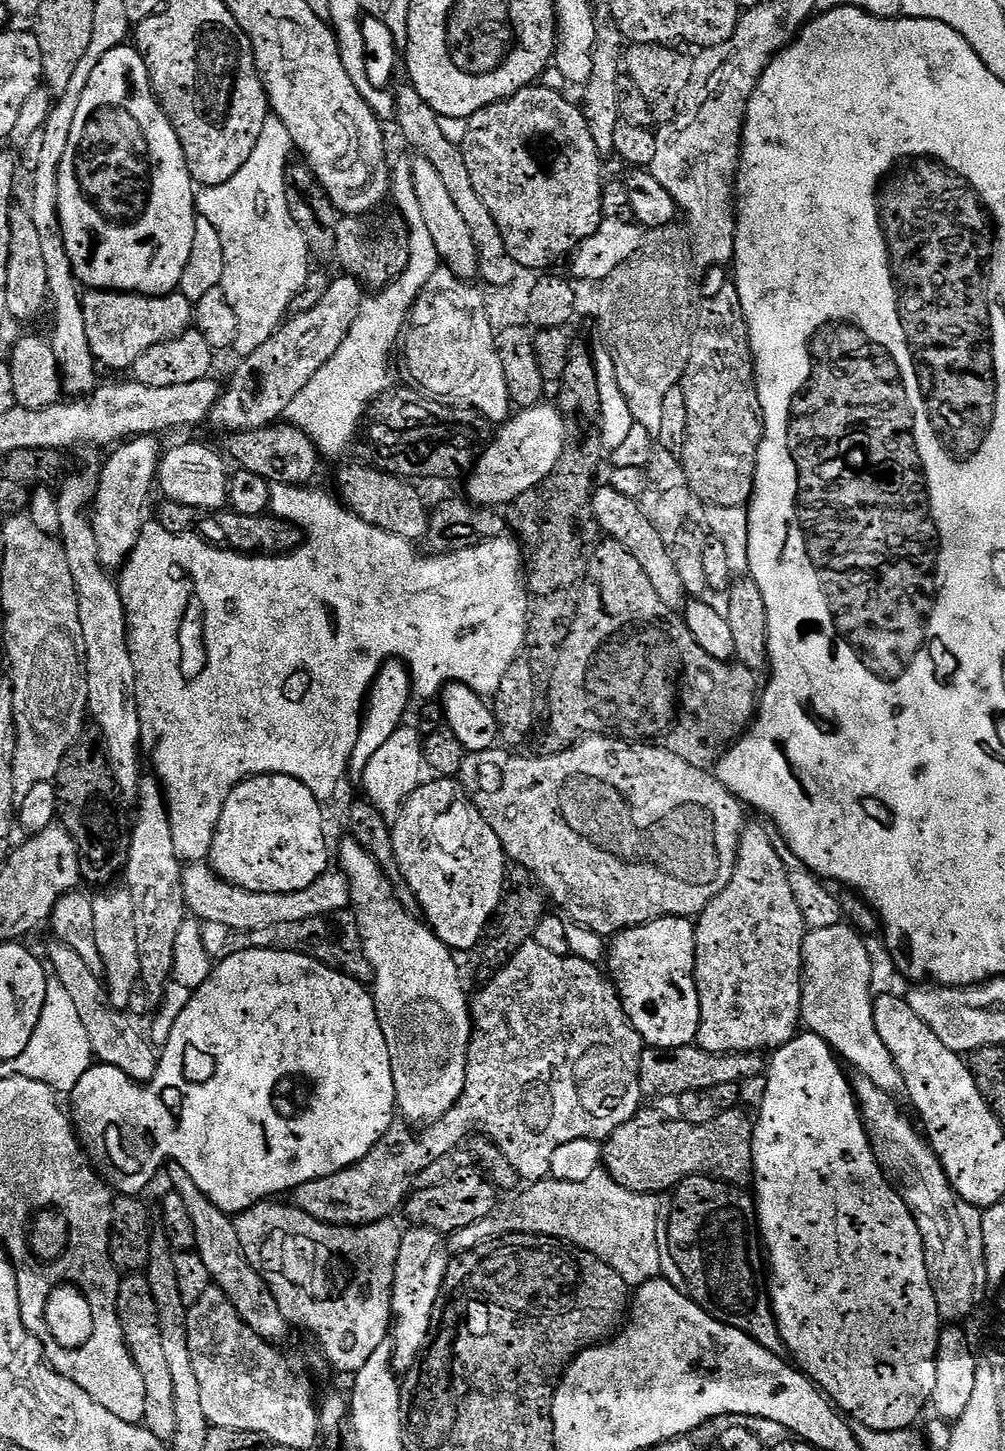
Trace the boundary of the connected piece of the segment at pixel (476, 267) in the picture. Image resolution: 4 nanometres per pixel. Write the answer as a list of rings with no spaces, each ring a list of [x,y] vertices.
[[[416,156],[413,161],[410,167],[414,190],[418,194],[418,206],[422,206],[422,218],[426,218],[426,227],[430,230],[430,238],[434,238],[434,246],[438,246],[441,261],[458,279],[475,281],[480,275],[480,263],[474,238],[470,234],[470,226],[466,226],[458,206],[454,206],[454,198],[450,198],[438,170],[434,170],[434,166],[430,166],[430,162],[421,156]]]

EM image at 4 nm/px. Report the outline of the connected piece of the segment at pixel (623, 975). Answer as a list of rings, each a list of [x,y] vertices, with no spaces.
[[[663,916],[648,924],[617,932],[606,948],[607,964],[607,975],[616,985],[624,1012],[645,1045],[654,1048],[686,1048],[695,1041],[700,1025],[700,1003],[696,989],[696,930],[689,917]]]

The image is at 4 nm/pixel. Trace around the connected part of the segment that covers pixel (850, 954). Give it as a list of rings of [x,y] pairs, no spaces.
[[[844,922],[826,926],[826,930],[814,928],[805,935],[802,946],[804,970],[800,986],[800,1019],[803,1027],[818,1038],[825,1040],[845,1065],[853,1064],[860,1071],[857,1073],[870,1082],[874,1082],[874,1086],[878,1086],[878,1090],[882,1090],[890,1097],[900,1098],[905,1095],[904,1079],[890,1050],[886,1050],[886,1042],[882,1042],[882,1038],[878,1038],[878,1026],[874,1026],[872,956],[868,953],[864,942],[866,942],[865,937],[856,928]]]

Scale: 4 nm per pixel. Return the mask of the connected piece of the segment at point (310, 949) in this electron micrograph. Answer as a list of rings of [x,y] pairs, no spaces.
[[[326,916],[306,918],[306,922],[285,922],[283,926],[270,926],[266,930],[254,930],[250,933],[250,944],[253,948],[277,948],[279,952],[300,952],[315,960],[329,964],[353,976],[361,984],[373,983],[372,964],[364,953],[364,944],[360,940],[360,927],[351,919],[332,919]]]

